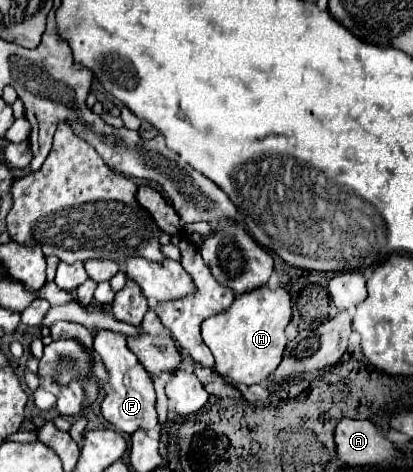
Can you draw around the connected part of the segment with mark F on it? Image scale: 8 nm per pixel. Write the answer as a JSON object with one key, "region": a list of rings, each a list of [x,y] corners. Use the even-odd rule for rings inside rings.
{"region":[[[96,329],[94,331],[94,349],[102,357],[106,369],[108,369],[108,375],[110,375],[110,385],[114,389],[114,393],[108,393],[102,401],[104,419],[108,423],[112,423],[118,431],[128,433],[128,435],[132,435],[136,429],[148,431],[148,429],[156,427],[156,423],[158,423],[156,409],[154,409],[156,393],[154,393],[152,375],[144,369],[144,365],[140,365],[140,361],[128,349],[126,337],[122,333]]]}

